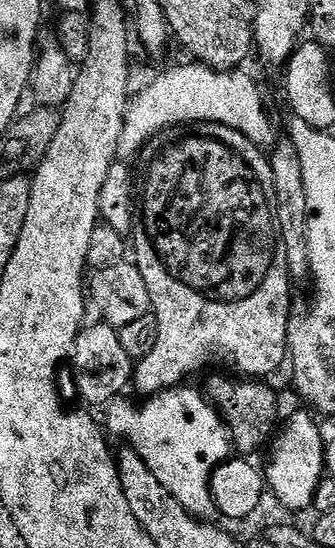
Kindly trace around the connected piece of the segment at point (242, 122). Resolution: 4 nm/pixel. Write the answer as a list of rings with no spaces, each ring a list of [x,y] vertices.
[[[200,62],[188,63],[155,77],[138,96],[136,93],[132,97],[125,109],[123,130],[119,134],[118,157],[135,155],[153,135],[176,124],[223,124],[242,132],[252,144],[266,146],[274,143],[273,120],[265,109],[265,100],[256,82],[245,70],[218,70]]]

